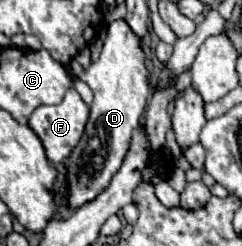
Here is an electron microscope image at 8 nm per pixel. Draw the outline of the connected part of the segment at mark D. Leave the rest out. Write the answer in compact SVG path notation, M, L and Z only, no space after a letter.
M126 20L110 22L104 48L96 62L84 68L74 59L68 66L72 76L86 82L94 92L86 132L78 142L78 146L74 148L68 164L68 184L70 184L68 202L70 208L80 208L82 204L94 200L110 184L110 178L120 170L122 160L130 148L132 132L140 126L150 84L148 84L148 68L142 40L128 26Z

